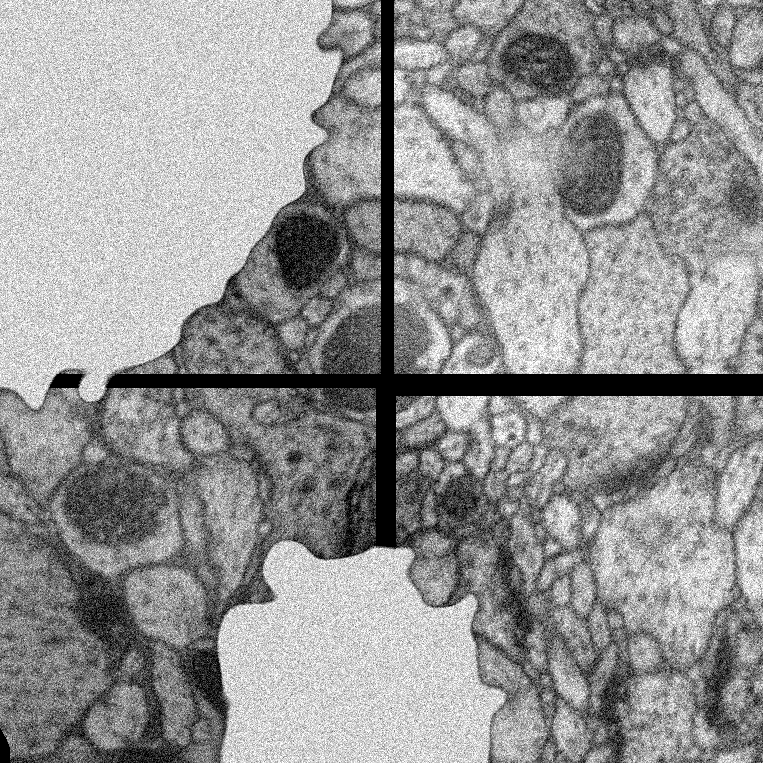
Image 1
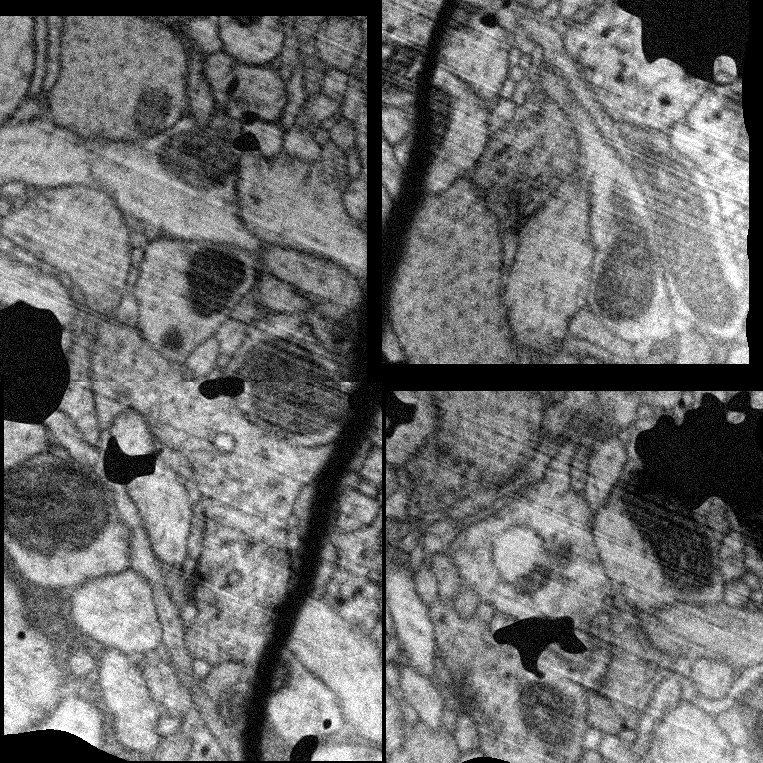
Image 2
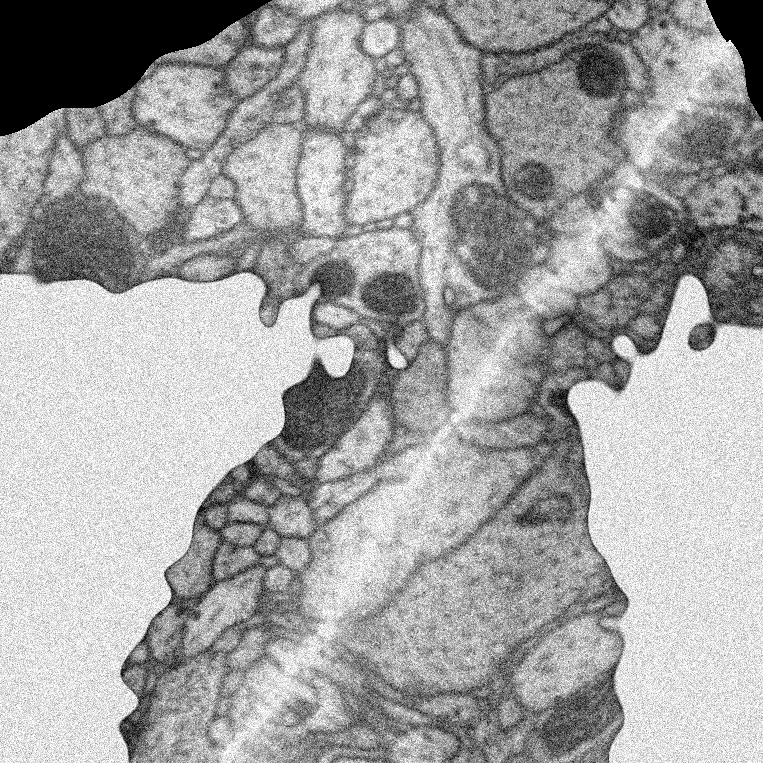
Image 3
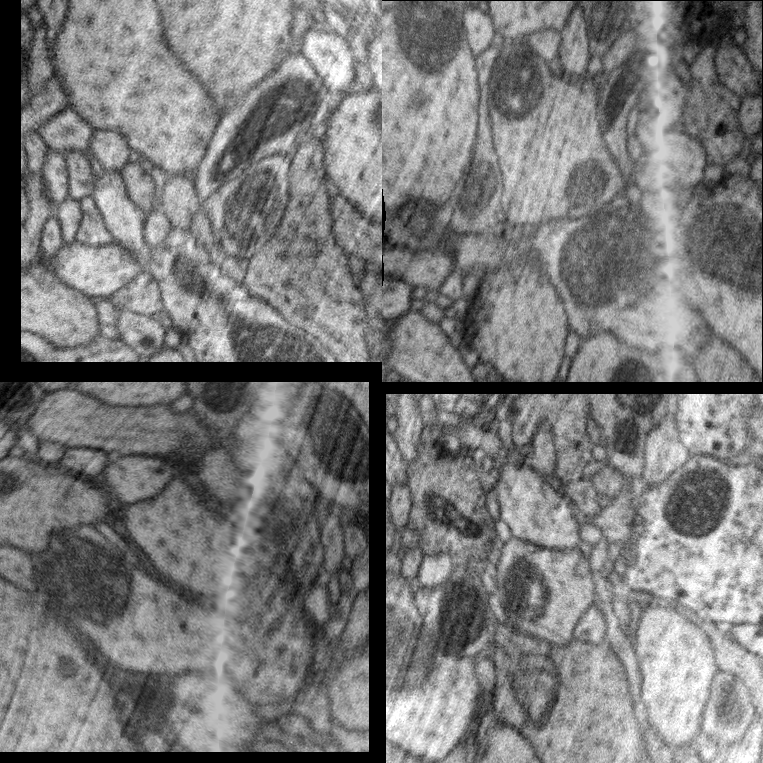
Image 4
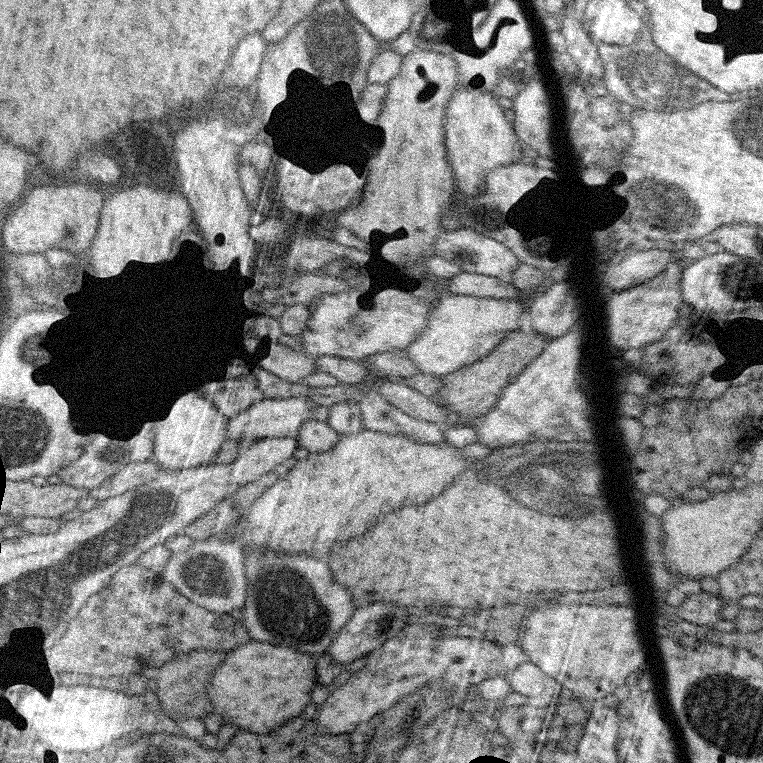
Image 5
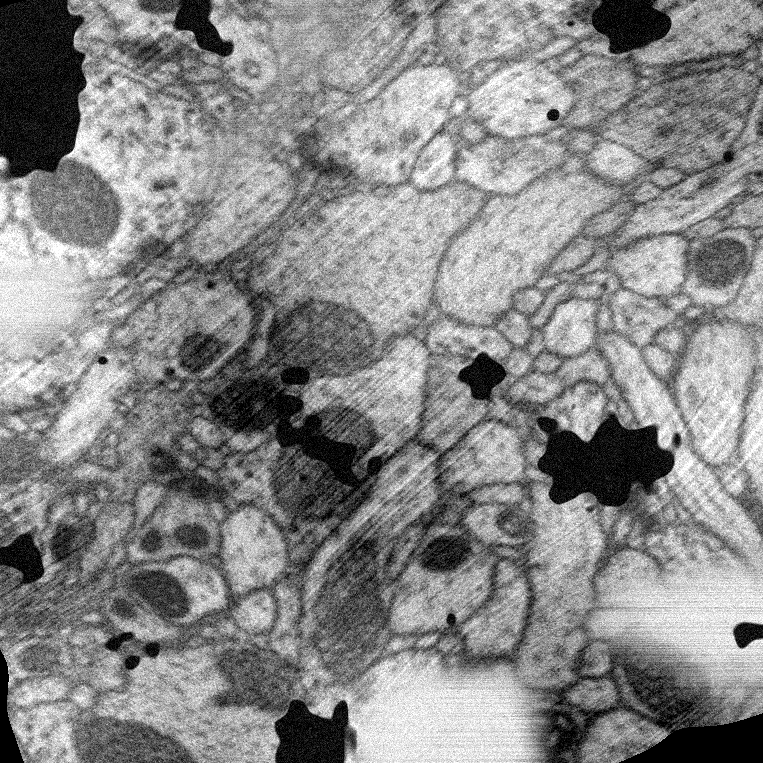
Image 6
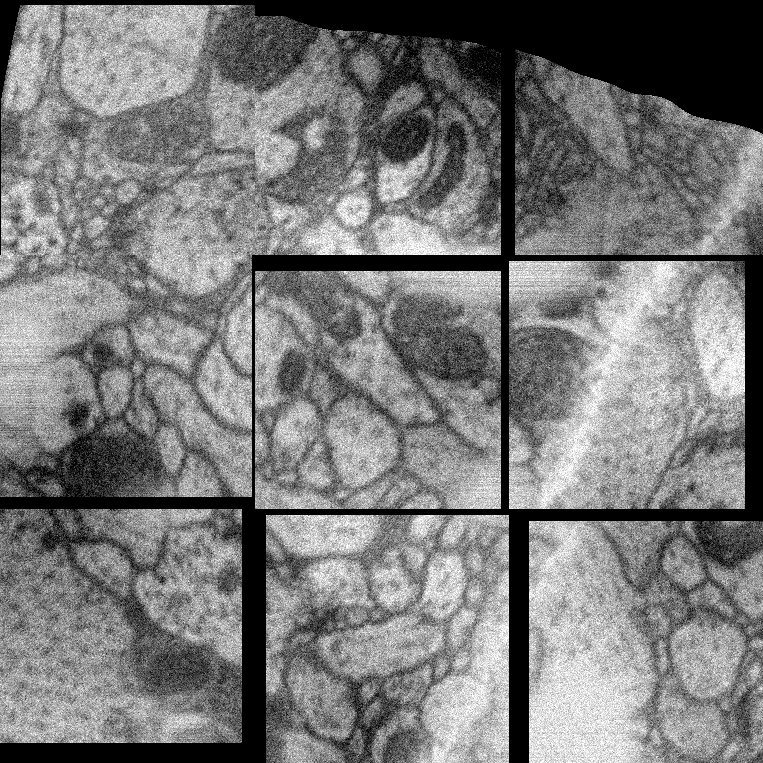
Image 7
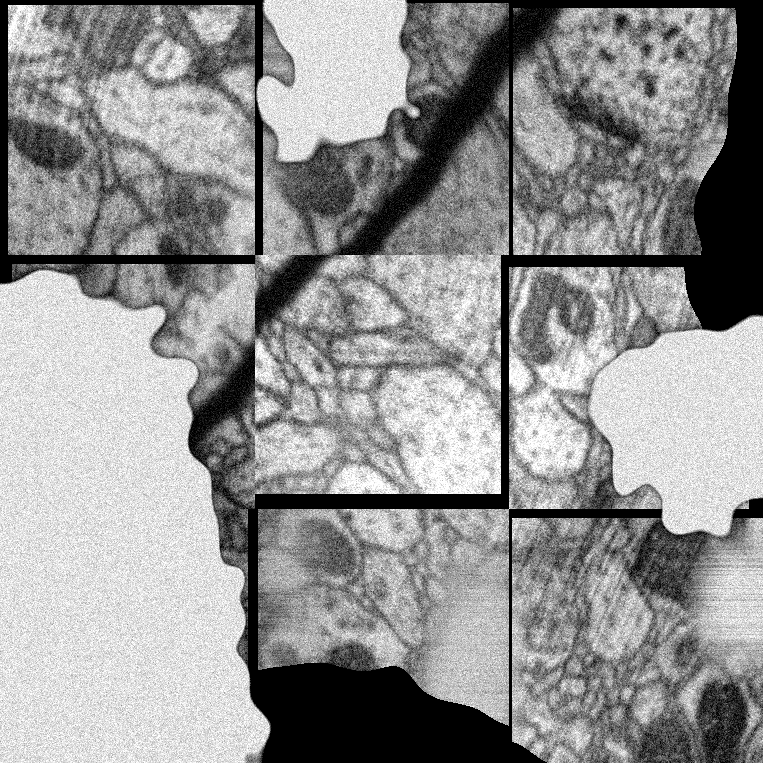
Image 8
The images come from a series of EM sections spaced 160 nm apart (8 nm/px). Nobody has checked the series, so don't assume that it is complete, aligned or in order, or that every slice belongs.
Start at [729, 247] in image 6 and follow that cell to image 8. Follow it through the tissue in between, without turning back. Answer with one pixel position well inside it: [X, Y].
[312, 530]

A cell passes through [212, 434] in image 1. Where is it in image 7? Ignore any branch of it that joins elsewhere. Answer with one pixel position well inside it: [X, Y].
[171, 449]

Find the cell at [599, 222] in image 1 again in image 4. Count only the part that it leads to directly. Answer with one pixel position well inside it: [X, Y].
[543, 586]

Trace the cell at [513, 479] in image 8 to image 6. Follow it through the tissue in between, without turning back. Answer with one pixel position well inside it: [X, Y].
[603, 83]

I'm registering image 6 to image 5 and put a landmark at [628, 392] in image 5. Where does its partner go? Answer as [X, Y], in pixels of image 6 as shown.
[226, 473]

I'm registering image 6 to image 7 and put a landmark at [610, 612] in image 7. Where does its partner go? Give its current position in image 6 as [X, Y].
[506, 211]

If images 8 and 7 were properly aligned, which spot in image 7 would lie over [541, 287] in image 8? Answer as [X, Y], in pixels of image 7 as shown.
[685, 469]

